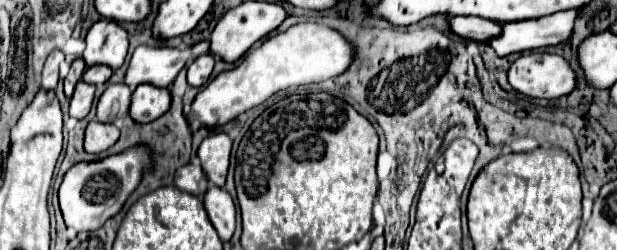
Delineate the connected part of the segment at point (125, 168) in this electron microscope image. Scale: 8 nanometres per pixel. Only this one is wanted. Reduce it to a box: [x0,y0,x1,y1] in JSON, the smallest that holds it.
[58,143,152,231]

